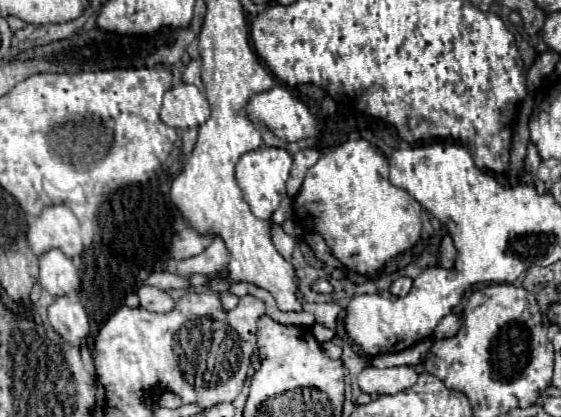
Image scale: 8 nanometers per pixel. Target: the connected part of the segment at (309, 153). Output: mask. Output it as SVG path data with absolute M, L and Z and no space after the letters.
M305 148L305 150L299 150L295 156L293 156L293 168L291 168L291 174L289 174L289 180L287 180L287 194L293 198L301 184L303 184L303 176L305 172L321 158L321 152L317 148Z

